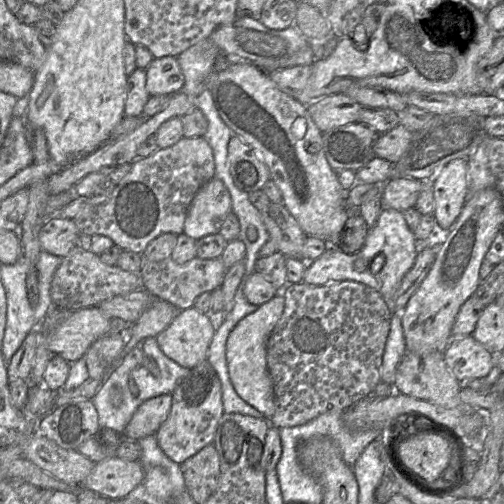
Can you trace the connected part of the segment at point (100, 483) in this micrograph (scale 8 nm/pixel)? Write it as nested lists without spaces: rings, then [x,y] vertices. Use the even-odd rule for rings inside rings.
[[[114,455],[95,463],[82,487],[116,500],[131,494],[143,480],[144,471],[138,460],[128,461]]]

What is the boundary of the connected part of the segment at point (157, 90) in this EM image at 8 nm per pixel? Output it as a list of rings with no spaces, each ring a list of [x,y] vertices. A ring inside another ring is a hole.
[[[176,57],[154,58],[146,69],[146,89],[150,96],[173,95],[183,85],[184,75]]]

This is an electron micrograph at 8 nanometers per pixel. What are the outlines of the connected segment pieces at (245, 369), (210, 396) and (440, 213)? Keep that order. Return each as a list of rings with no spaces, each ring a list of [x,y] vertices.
[[[282,292],[243,318],[230,333],[226,344],[229,375],[237,394],[270,420],[275,412],[273,383],[267,368],[267,341],[285,307]]]
[[[206,359],[190,369],[189,374],[174,389],[169,416],[155,434],[157,442],[168,458],[181,465],[205,446],[214,442],[223,414],[221,381]]]
[[[455,159],[446,164],[434,177],[432,189],[434,218],[440,230],[449,231],[470,195],[466,159]]]

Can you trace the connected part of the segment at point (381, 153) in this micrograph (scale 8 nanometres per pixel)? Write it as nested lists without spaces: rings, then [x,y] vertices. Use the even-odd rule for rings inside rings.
[[[401,125],[379,134],[374,143],[375,157],[397,163],[410,146],[412,132]]]

